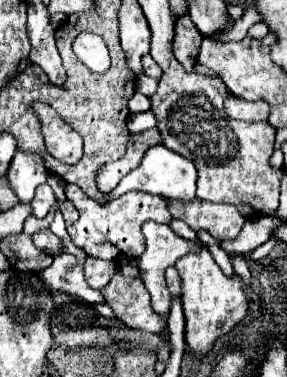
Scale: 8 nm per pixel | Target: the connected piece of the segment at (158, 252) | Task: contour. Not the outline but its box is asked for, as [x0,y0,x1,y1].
[139,222,207,320]

